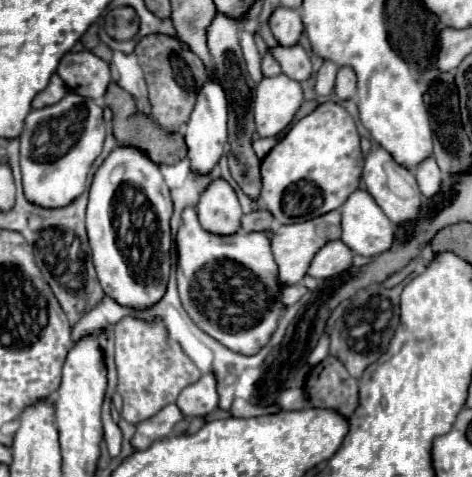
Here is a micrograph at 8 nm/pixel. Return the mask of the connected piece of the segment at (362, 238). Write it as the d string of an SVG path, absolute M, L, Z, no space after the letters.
M354 191L346 203L340 207L342 211L342 241L356 255L378 255L390 249L394 231L390 219L386 219L384 211L376 205L368 191Z

